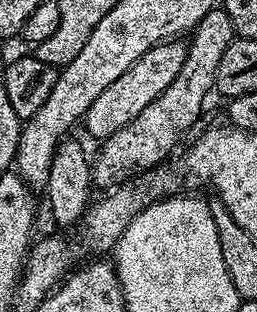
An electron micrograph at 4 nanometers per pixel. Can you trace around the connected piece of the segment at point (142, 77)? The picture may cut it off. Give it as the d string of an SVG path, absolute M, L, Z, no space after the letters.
M180 40L159 42L157 46L150 48L150 52L146 52L146 56L138 56L138 60L134 60L134 64L130 64L130 68L126 68L126 72L122 72L122 76L118 76L118 80L114 80L110 88L106 88L106 92L102 92L102 96L98 96L94 104L90 104L82 119L82 126L88 129L89 136L103 140L126 128L126 124L130 124L130 120L134 120L134 116L138 116L138 112L142 112L142 108L150 104L150 100L158 100L158 96L162 96L162 92L170 88L174 76L182 72L185 60L186 46Z

